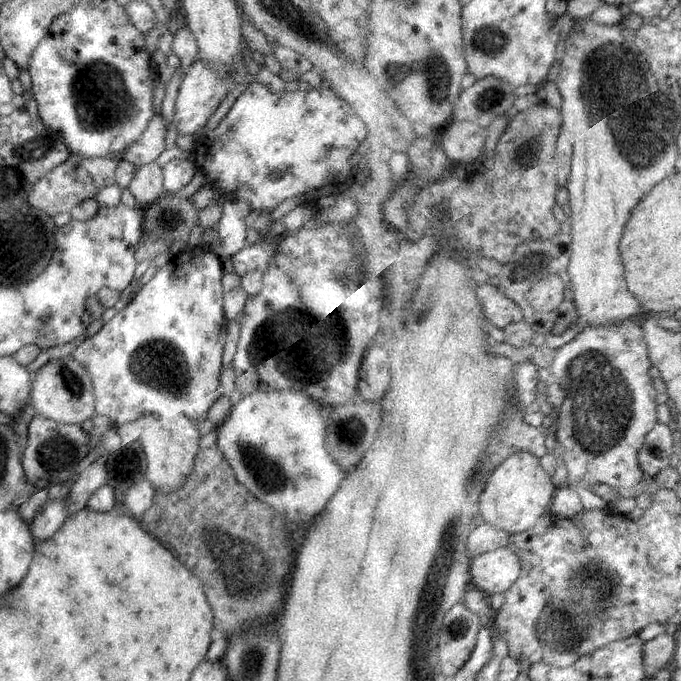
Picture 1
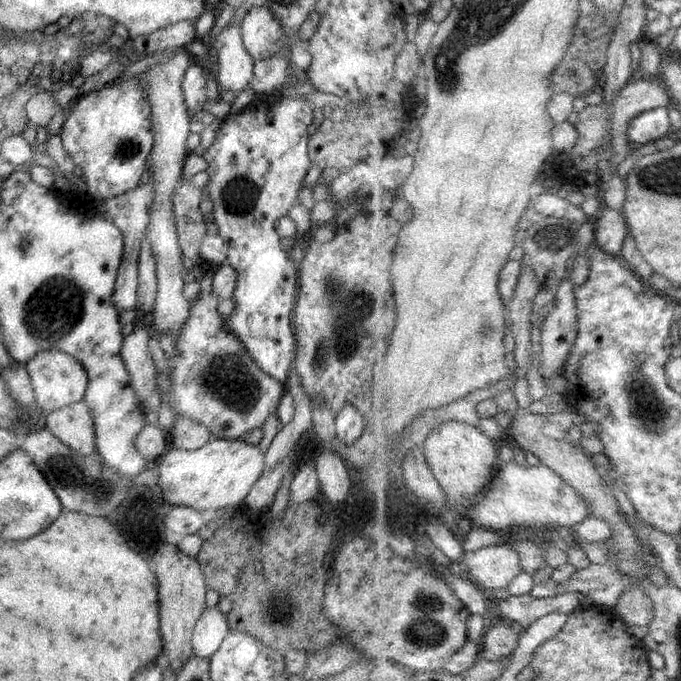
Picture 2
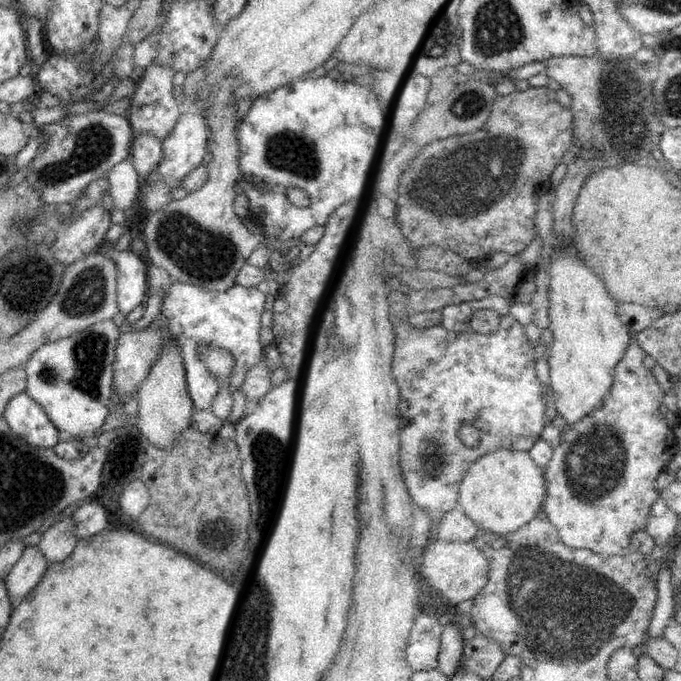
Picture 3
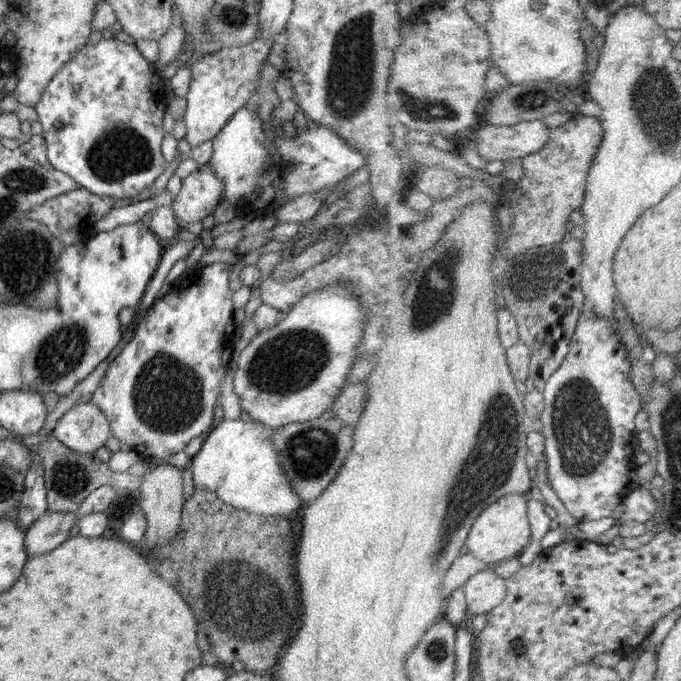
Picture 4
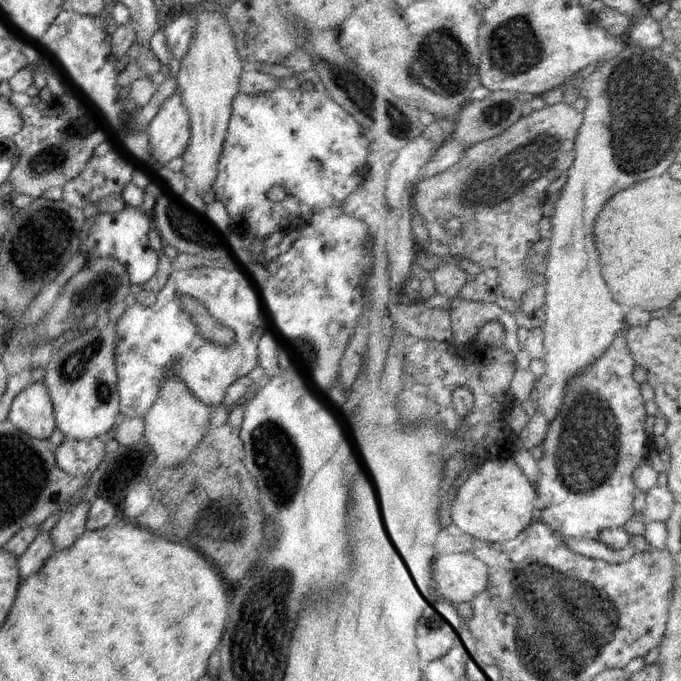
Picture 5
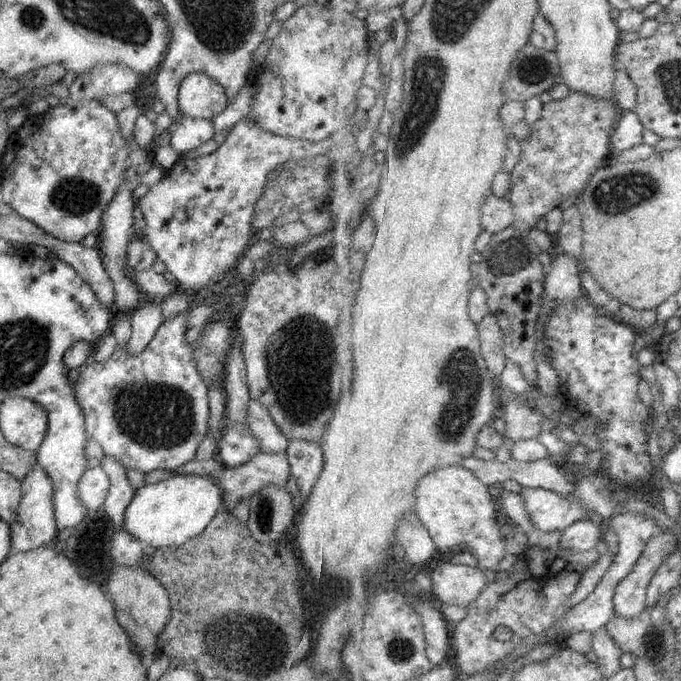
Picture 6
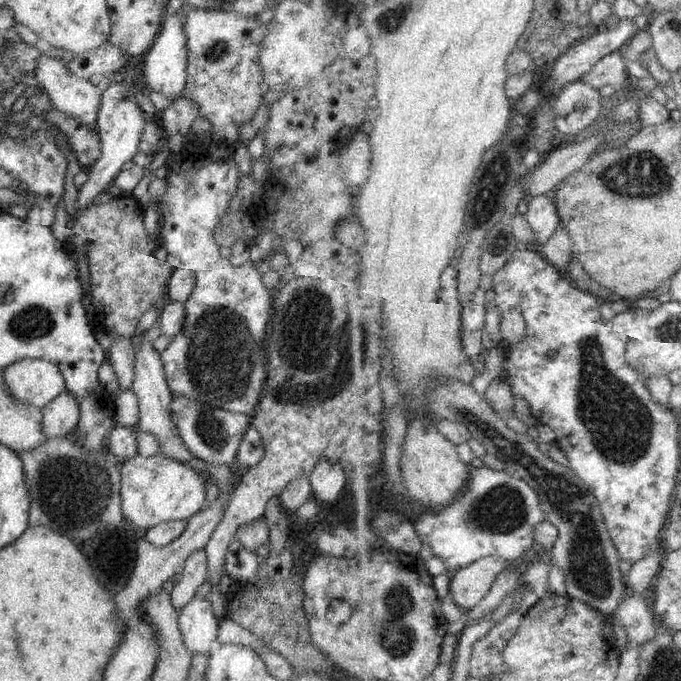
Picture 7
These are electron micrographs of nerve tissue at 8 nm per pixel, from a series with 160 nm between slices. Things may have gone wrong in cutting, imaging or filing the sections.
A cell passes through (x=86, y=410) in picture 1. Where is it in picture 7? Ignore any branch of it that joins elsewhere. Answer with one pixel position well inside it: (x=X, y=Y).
(x=34, y=382)

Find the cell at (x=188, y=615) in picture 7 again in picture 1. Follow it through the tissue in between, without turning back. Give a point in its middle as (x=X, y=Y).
(x=209, y=677)

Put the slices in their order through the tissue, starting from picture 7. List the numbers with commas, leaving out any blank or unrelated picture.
7, 2, 6, 4, 1, 5, 3

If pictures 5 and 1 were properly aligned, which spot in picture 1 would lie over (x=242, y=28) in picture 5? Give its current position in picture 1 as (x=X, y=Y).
(x=251, y=23)

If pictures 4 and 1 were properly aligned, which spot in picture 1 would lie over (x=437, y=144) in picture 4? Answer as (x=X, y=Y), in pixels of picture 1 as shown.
(x=424, y=134)

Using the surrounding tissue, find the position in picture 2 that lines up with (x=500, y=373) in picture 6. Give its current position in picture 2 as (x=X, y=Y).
(x=528, y=347)

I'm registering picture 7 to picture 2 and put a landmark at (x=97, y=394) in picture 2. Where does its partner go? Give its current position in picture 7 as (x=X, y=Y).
(x=70, y=405)

